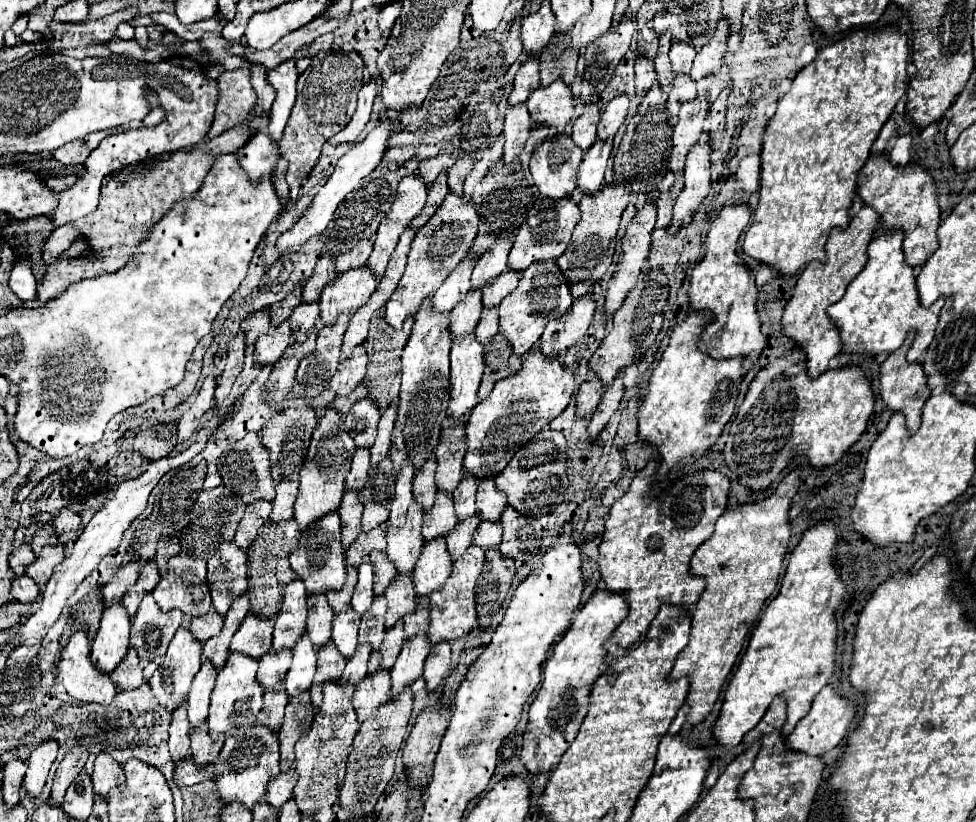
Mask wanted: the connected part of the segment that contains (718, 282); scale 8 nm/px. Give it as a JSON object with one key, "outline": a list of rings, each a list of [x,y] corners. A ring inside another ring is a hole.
{"outline":[[[733,204],[721,208],[717,220],[713,220],[705,238],[705,258],[691,272],[689,300],[693,310],[711,310],[715,320],[705,328],[699,348],[713,358],[749,356],[753,362],[759,358],[765,336],[761,334],[761,322],[757,314],[757,286],[755,272],[741,264],[737,254],[737,240],[751,220],[747,204]]]}

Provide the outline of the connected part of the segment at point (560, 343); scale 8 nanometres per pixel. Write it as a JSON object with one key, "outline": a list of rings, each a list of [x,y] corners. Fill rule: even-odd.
{"outline":[[[587,294],[583,298],[573,300],[571,308],[565,316],[561,316],[561,320],[549,322],[539,338],[539,350],[545,354],[545,358],[559,358],[569,346],[579,342],[587,334],[593,312],[595,300],[591,298],[591,294]]]}

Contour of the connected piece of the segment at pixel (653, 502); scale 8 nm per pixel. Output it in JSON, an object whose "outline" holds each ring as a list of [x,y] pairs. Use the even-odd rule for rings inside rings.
{"outline":[[[649,460],[647,466],[633,478],[629,490],[619,500],[615,500],[615,504],[611,506],[609,516],[605,520],[603,542],[599,546],[601,578],[607,586],[607,590],[611,590],[611,592],[625,590],[627,600],[629,600],[627,618],[619,624],[619,628],[615,630],[609,644],[605,644],[607,654],[609,654],[607,660],[613,660],[623,654],[617,650],[627,650],[645,638],[649,624],[655,618],[655,614],[663,602],[671,602],[671,604],[679,604],[679,606],[687,606],[687,608],[697,602],[697,598],[705,590],[707,580],[701,576],[693,576],[689,570],[689,562],[691,562],[691,556],[695,554],[695,550],[707,538],[711,538],[717,518],[727,508],[731,482],[719,470],[695,470],[691,474],[683,474],[681,478],[675,478],[665,492],[661,492],[659,496],[651,496],[655,474],[657,474],[657,464],[653,460]]]}

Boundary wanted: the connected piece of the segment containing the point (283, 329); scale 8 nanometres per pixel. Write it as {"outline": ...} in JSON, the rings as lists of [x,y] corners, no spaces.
{"outline":[[[285,320],[285,324],[279,324],[277,328],[269,328],[269,332],[261,336],[261,340],[257,340],[255,352],[253,352],[255,362],[259,366],[277,364],[289,344],[291,344],[291,328],[289,328],[289,322]]]}

